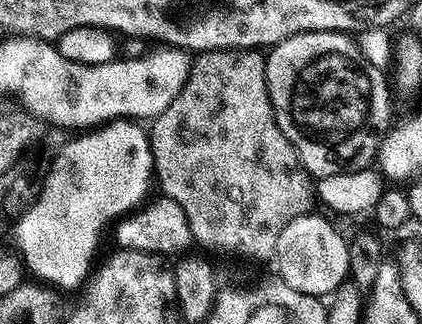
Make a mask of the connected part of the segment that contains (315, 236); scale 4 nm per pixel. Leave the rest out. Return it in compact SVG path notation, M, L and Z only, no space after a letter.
M316 212L306 213L300 218L294 218L280 232L274 255L279 272L277 275L292 290L309 296L327 297L349 277L349 248L347 237L342 236L330 221L316 215Z

